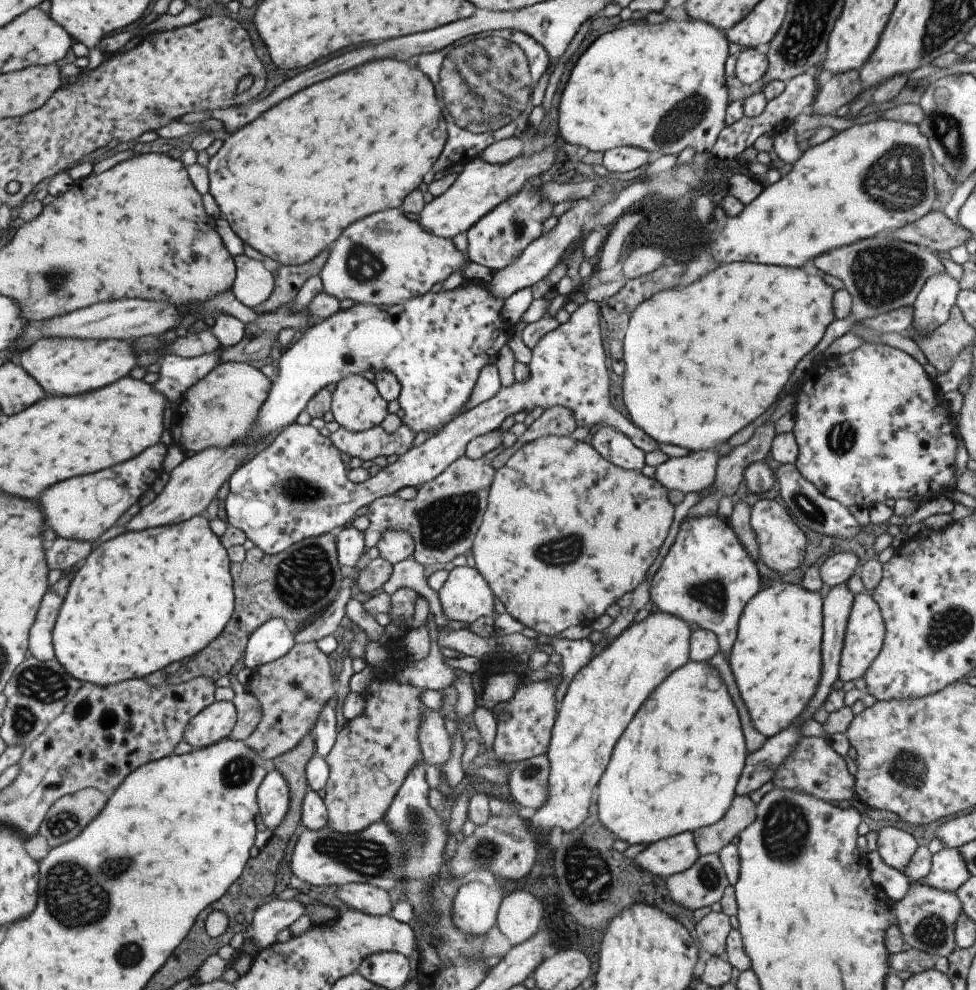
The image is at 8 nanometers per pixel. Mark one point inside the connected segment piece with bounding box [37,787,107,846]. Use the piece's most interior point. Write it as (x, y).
(65, 818)

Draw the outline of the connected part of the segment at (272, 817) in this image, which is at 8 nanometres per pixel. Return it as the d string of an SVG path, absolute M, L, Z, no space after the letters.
M276 769L267 772L256 790L259 816L269 830L275 830L289 808L287 782Z

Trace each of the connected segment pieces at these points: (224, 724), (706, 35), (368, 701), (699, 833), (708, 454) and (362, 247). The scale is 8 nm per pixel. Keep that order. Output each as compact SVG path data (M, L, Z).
M213 701L185 725L182 740L193 749L203 748L229 736L236 720L231 701Z
M688 19L683 22L675 22L665 20L661 23L650 24L643 22L642 24L629 24L623 28L617 28L610 32L606 32L593 40L587 49L577 58L569 78L565 82L565 87L561 96L559 96L558 106L558 135L569 144L575 146L585 146L591 152L604 153L607 149L611 150L615 147L630 146L640 148L653 155L659 157L664 155L679 154L685 148L694 148L695 152L705 152L713 146L715 138L725 126L725 109L727 108L728 96L725 86L725 76L723 72L727 54L727 38L724 33L707 22L701 20Z
M389 643L385 646L387 660L381 665L370 668L375 675L363 695L365 700L363 712L348 720L337 732L337 738L329 754L324 758L329 772L320 795L327 810L326 826L313 831L303 829L291 852L289 863L291 874L313 886L338 887L343 884L365 883L388 891L395 888L403 876L405 852L401 840L391 832L391 828L382 821L382 818L405 776L423 760L417 732L421 726L421 712L426 707L419 700L419 694L423 689L415 688L411 684L397 684L397 680L392 676L392 672L401 670L409 661L400 645Z
M735 795L725 814L715 824L691 832L699 855L718 854L721 848L755 820L755 809L756 805L748 795Z
M713 449L688 452L682 457L668 457L655 467L654 479L667 490L700 492L714 482L718 456Z
M387 209L349 224L349 228L345 228L345 232L341 232L341 236L329 246L329 256L318 275L325 294L337 300L350 299L355 304L388 307L423 296L431 286L443 282L465 264L467 257L453 246L451 239L425 232L416 221L408 219L399 209Z

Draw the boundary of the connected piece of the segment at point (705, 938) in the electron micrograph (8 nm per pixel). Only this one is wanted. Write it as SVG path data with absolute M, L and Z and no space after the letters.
M710 911L695 926L699 947L709 952L712 957L723 957L725 938L731 929L728 916L721 911Z

